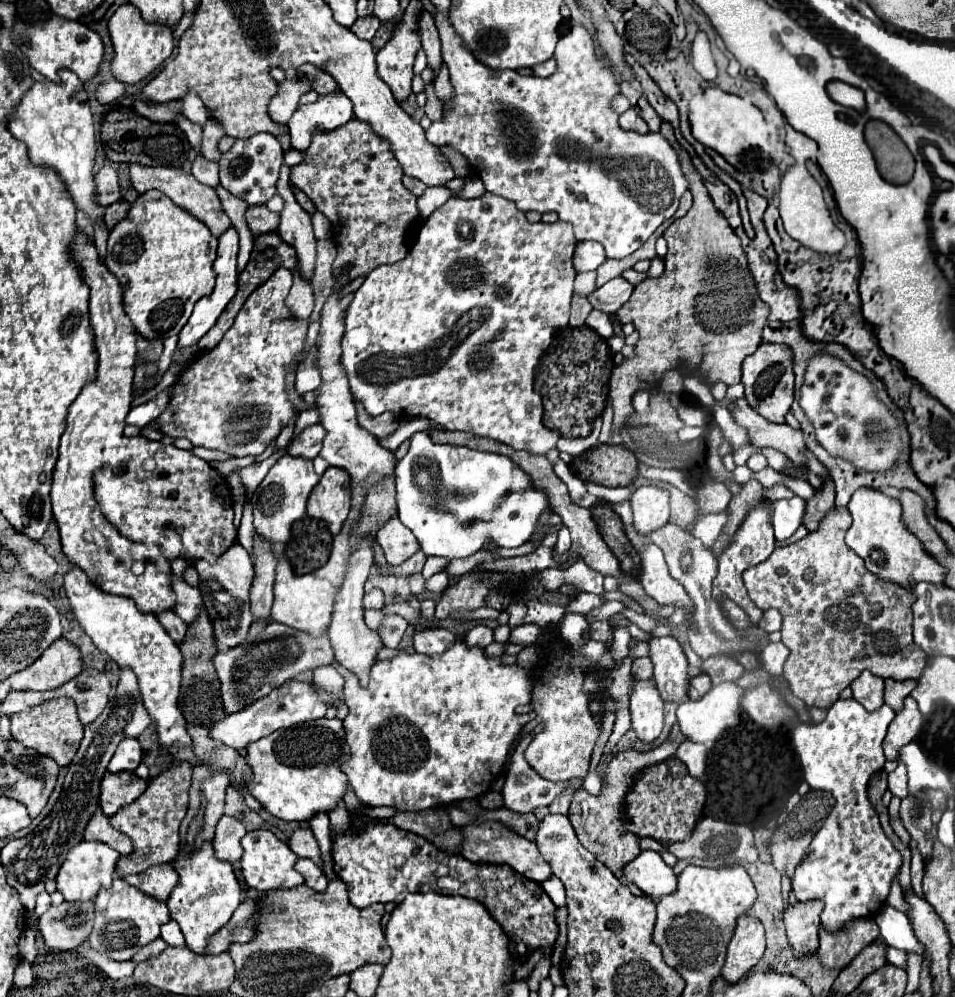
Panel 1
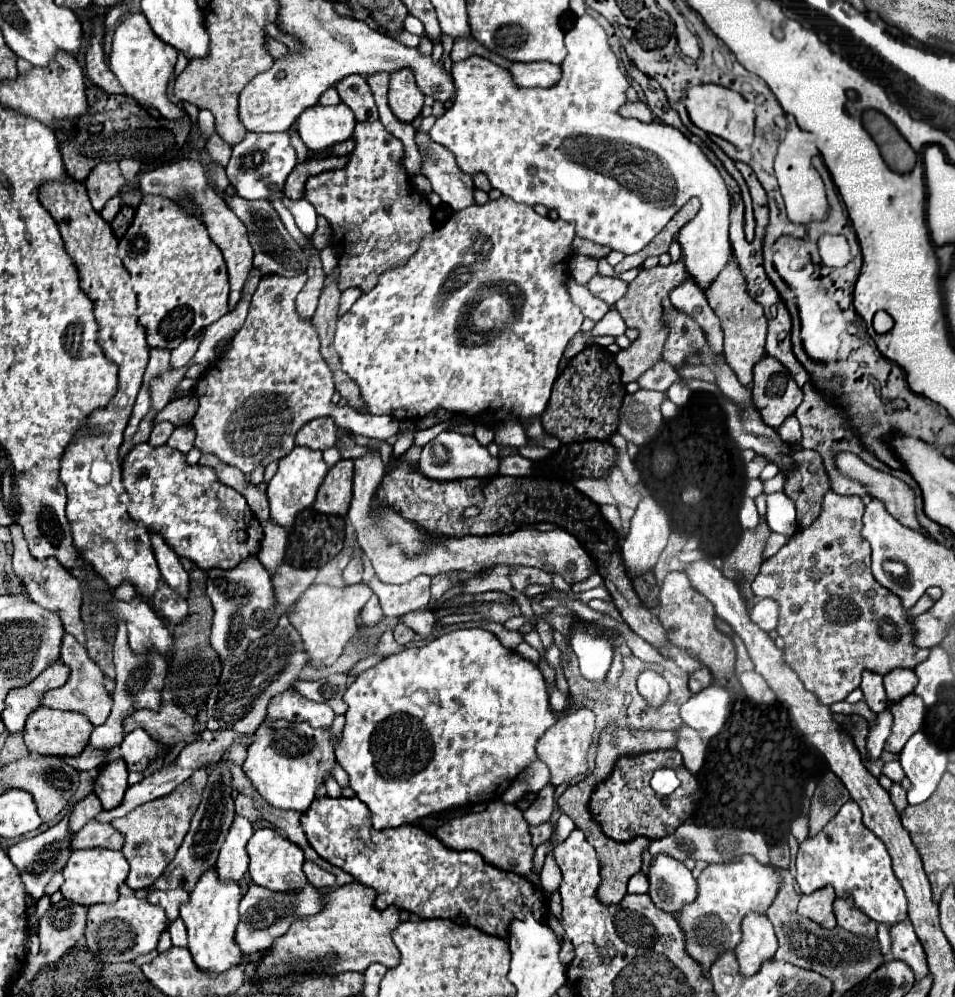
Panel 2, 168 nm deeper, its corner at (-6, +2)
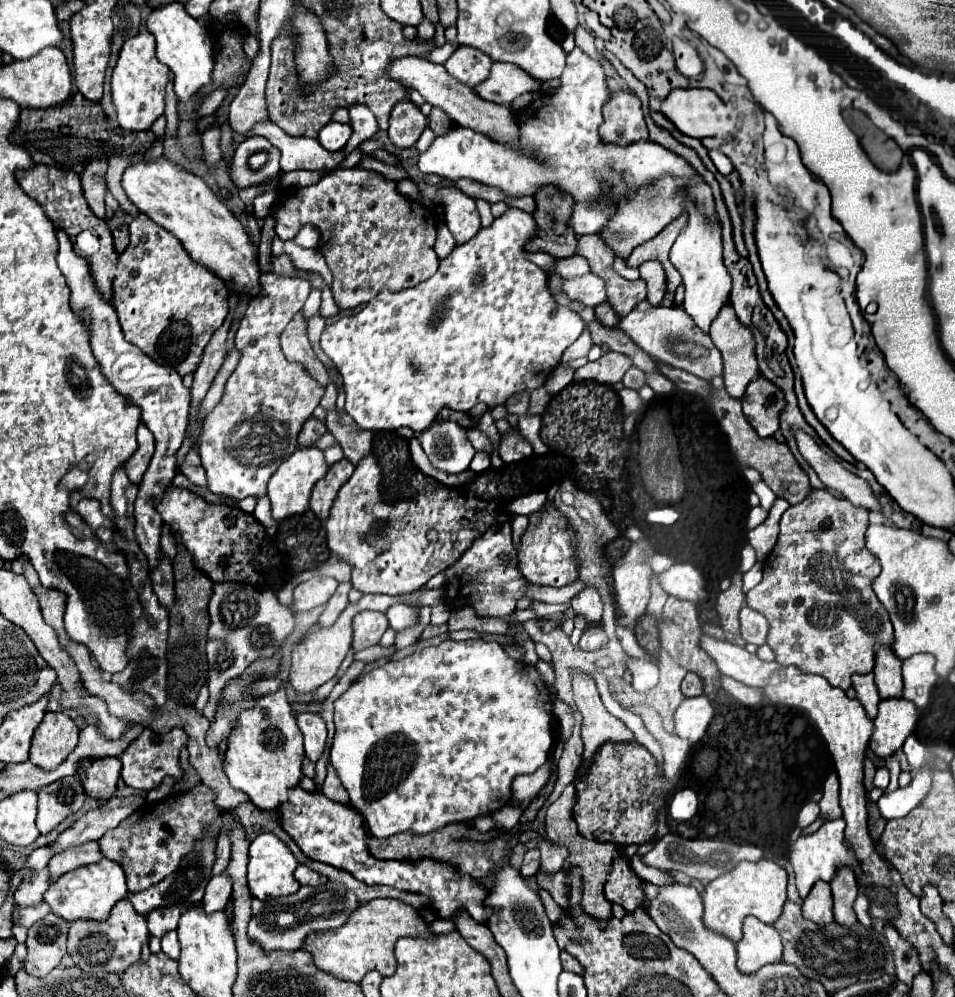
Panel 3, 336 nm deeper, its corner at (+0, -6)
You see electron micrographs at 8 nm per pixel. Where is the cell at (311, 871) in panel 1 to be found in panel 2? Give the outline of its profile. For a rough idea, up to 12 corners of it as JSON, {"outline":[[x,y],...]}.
{"outline":[[311,861],[303,865],[317,889],[335,885],[335,877]]}

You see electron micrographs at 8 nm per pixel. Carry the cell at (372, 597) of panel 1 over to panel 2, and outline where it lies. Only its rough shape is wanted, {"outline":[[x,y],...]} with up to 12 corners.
{"outline":[[373,597],[361,609],[363,625],[373,625],[383,617],[379,597]]}

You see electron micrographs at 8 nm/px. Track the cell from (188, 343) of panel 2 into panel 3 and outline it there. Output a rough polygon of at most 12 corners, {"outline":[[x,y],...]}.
{"outline":[[57,229],[71,307],[101,373],[155,435],[135,501],[149,565],[161,551],[155,505],[177,475],[191,391],[125,341],[89,259]]}

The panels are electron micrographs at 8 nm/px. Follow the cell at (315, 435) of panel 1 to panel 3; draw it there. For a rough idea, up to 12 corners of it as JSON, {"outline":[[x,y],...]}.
{"outline":[[309,417],[299,433],[299,447],[311,447],[327,431],[325,423]]}

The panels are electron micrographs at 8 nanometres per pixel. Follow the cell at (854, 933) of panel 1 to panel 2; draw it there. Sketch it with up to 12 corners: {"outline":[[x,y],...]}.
{"outline":[[837,899],[837,927],[873,939],[877,923],[851,901]]}

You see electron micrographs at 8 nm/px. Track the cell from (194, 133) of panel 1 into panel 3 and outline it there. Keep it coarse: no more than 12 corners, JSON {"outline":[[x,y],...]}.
{"outline":[[155,37],[123,43],[111,77],[117,121],[147,131],[165,111],[169,67]]}

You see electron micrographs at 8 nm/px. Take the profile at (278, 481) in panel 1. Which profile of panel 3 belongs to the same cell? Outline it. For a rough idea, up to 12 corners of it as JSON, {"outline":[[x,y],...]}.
{"outline":[[299,447],[271,477],[277,521],[309,507],[327,473],[323,451]]}

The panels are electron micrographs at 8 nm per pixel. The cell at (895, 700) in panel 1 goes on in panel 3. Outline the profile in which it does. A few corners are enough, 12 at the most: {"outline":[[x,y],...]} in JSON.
{"outline":[[875,645],[875,683],[883,699],[901,697],[901,659]]}

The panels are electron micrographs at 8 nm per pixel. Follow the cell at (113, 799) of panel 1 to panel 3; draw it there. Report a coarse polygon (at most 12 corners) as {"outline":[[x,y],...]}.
{"outline":[[117,757],[85,759],[77,775],[93,799],[109,799],[121,773]]}

